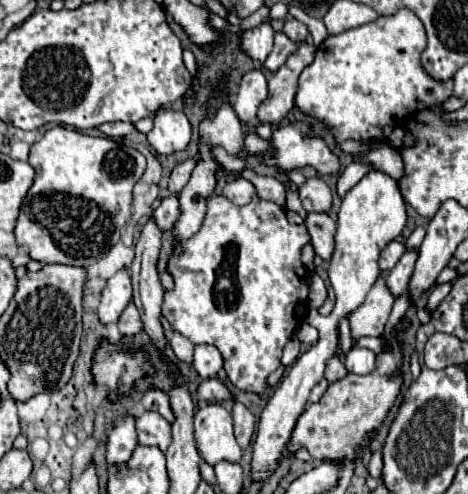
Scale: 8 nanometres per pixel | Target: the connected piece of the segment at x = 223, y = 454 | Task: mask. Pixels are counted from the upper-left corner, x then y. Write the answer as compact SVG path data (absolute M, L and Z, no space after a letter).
M219 403L205 405L195 413L195 443L211 467L219 461L237 463L241 459L241 447L233 437L231 413Z

